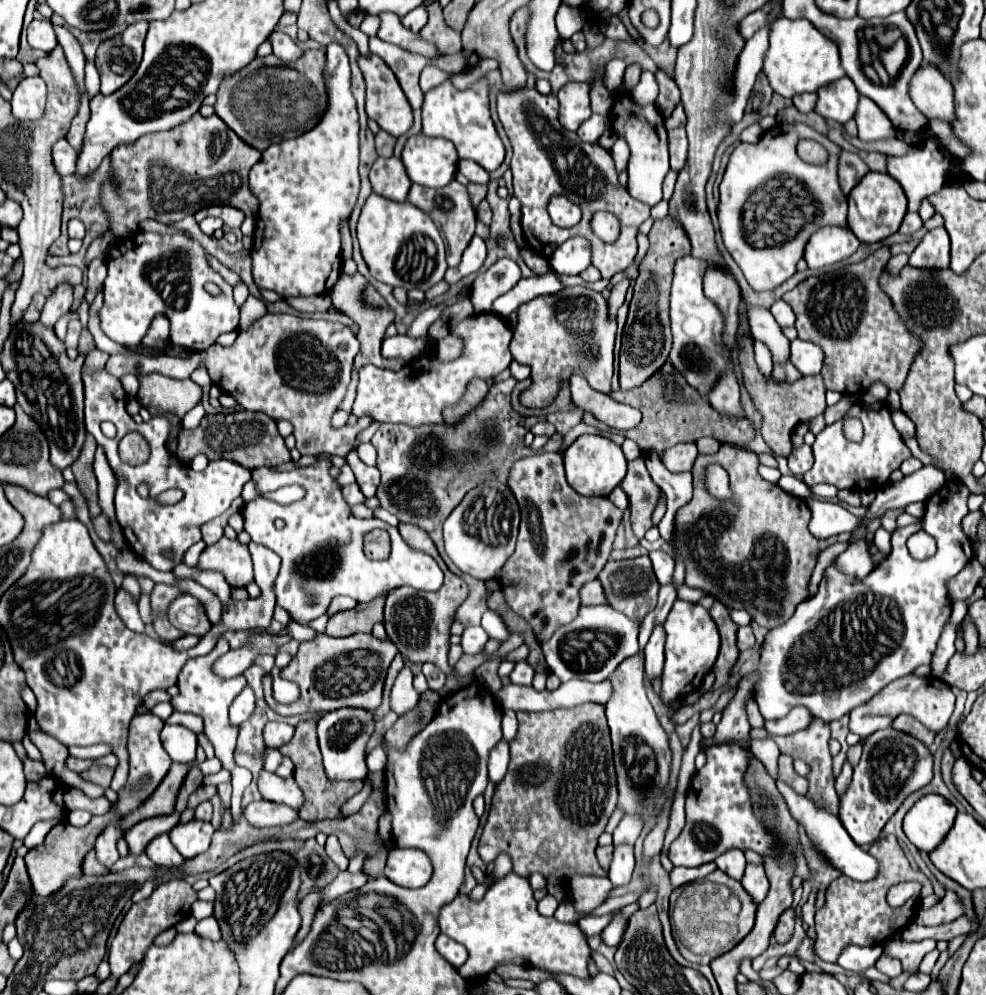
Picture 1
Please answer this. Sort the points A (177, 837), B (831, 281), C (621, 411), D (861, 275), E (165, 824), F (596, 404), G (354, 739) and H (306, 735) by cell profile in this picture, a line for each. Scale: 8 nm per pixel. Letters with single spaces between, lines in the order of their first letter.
A
B D
C F
E
G
H

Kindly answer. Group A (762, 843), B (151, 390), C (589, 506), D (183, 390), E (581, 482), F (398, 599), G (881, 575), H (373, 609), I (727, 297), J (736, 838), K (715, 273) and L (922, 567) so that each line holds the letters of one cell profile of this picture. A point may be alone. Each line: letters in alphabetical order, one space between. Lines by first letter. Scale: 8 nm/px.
A J
B D
C
E
F
G L
H
I K

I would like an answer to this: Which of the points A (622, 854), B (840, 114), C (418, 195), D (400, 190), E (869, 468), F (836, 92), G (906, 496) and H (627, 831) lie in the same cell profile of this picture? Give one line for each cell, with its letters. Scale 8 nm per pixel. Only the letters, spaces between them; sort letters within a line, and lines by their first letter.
A
B F
C
D
E
G
H

